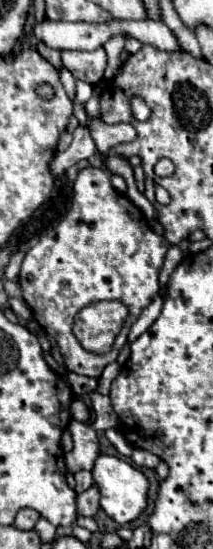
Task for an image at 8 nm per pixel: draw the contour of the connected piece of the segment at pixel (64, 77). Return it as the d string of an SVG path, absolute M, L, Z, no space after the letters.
M61 67L61 69L59 69L59 76L61 83L63 83L63 87L65 87L65 91L67 91L67 95L73 99L76 93L77 80L65 67Z

